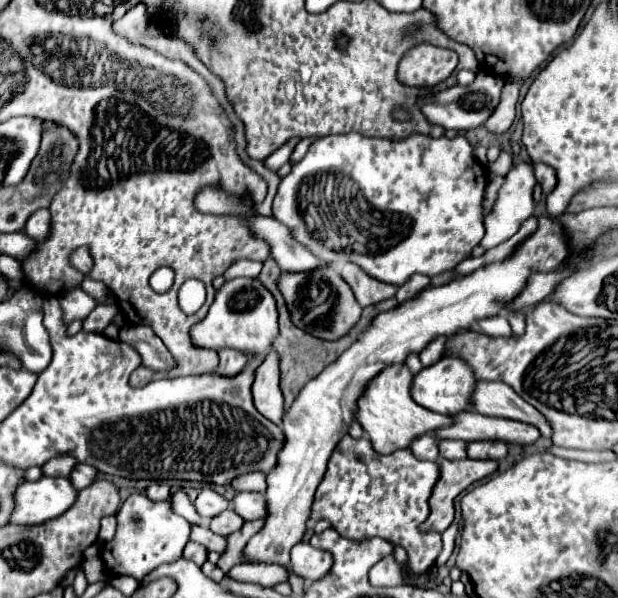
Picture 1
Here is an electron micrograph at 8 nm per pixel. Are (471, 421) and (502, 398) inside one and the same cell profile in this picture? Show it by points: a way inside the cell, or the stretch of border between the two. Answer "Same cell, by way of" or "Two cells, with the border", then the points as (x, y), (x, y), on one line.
Two cells, with the border (472, 409), (487, 416), (520, 420), (535, 426)

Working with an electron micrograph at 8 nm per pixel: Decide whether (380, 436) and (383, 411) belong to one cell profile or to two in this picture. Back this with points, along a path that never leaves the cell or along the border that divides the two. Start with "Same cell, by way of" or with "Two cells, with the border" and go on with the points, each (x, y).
Same cell, by way of (385, 424)

